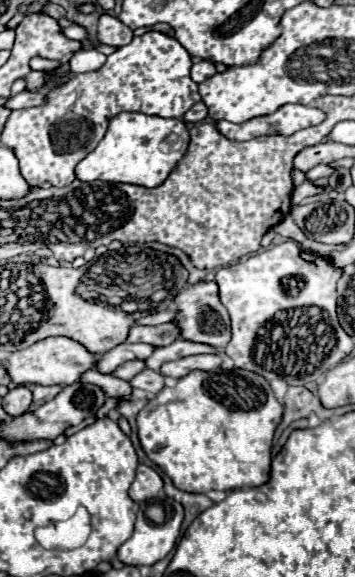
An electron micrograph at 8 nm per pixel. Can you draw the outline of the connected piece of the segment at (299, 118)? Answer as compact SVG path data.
M286 104L270 116L252 118L244 124L232 124L232 122L220 120L216 122L216 128L230 140L250 140L250 138L274 136L274 134L290 136L302 128L324 122L324 118L326 114L318 108L304 106L304 104Z

